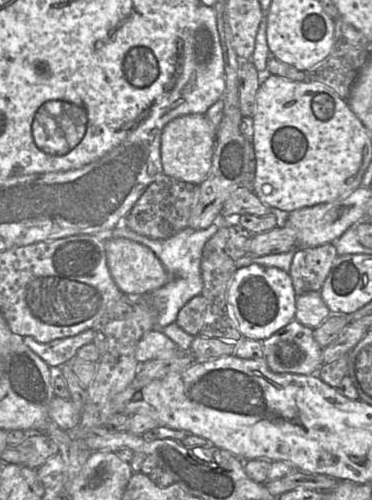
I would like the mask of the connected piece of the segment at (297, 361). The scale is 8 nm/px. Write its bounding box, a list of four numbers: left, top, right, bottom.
[262,320,324,375]

